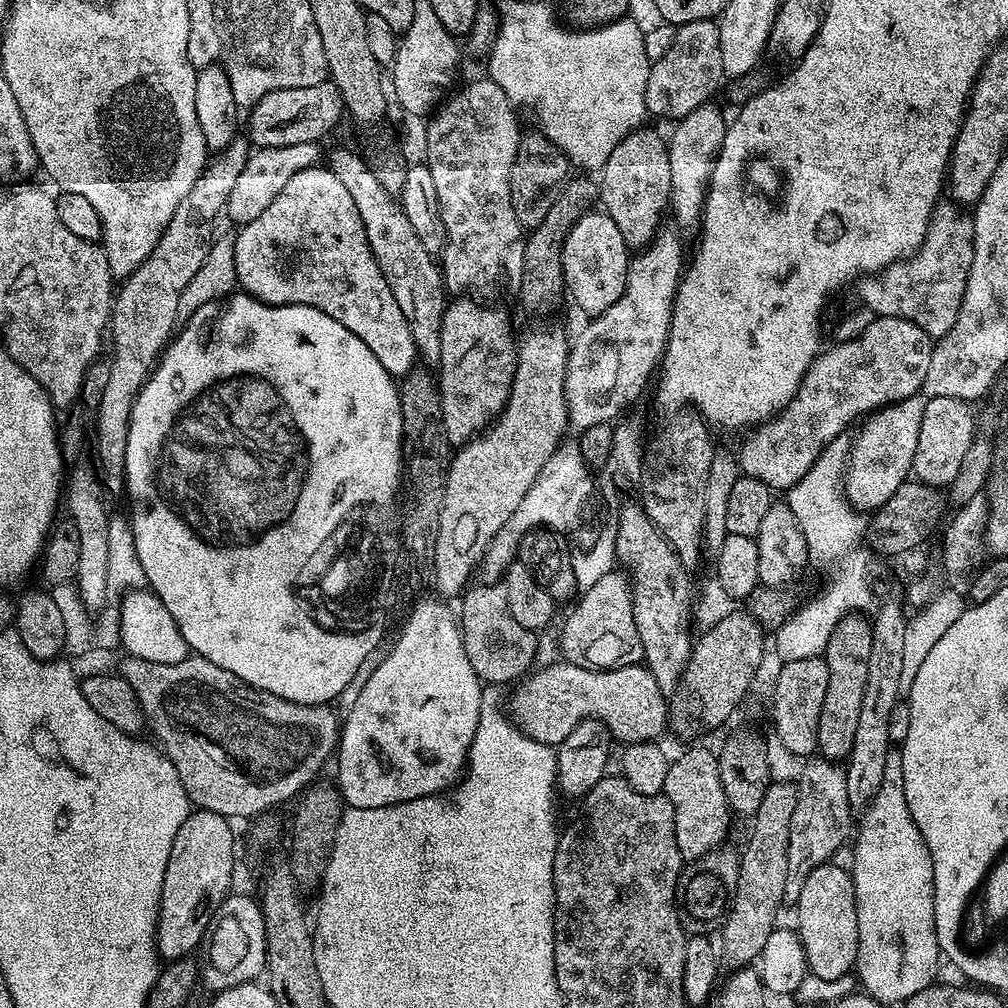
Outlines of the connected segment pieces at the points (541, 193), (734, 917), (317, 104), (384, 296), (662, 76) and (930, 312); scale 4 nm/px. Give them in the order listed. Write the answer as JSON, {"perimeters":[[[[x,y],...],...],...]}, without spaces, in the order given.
{"perimeters":[[[[539,130],[525,131],[520,137],[518,154],[512,167],[512,201],[514,214],[518,218],[521,229],[536,228],[554,202],[558,202],[558,194],[568,184],[570,179],[570,161],[566,153],[558,150],[550,138],[546,138]]],[[[769,783],[755,816],[751,817],[752,833],[748,836],[748,845],[740,852],[738,886],[732,896],[732,906],[718,932],[718,948],[725,969],[735,970],[751,965],[762,954],[772,929],[777,927],[776,915],[780,912],[780,904],[785,903],[790,818],[794,818],[797,795],[795,783]]],[[[331,79],[314,86],[298,86],[267,92],[257,104],[252,105],[248,116],[247,139],[256,148],[294,146],[298,142],[311,144],[323,141],[323,136],[345,115],[344,99]]],[[[328,166],[298,170],[298,174],[282,186],[282,194],[278,194],[258,218],[243,225],[239,231],[234,236],[236,283],[249,296],[264,304],[305,304],[322,310],[322,314],[342,322],[350,334],[362,338],[393,378],[403,378],[417,367],[418,353],[411,324],[402,314],[375,261],[354,198]]],[[[715,19],[699,20],[677,27],[674,44],[666,50],[666,54],[663,54],[662,58],[654,61],[650,70],[650,78],[646,82],[646,106],[649,117],[665,116],[669,122],[675,122],[713,99],[712,95],[715,94],[716,87],[718,87],[718,92],[725,79],[722,70],[722,46],[718,46],[719,29],[719,23]]],[[[937,203],[924,245],[917,252],[907,260],[889,264],[878,278],[864,278],[858,284],[860,300],[864,303],[861,305],[867,311],[876,316],[906,320],[933,338],[944,336],[957,321],[974,258],[973,217],[960,216],[961,209],[955,203],[944,203]]]]}

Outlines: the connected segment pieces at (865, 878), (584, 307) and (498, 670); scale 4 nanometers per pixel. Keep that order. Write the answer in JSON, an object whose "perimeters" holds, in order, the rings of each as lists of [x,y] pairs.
{"perimeters":[[[[889,751],[888,761],[882,774],[882,786],[878,786],[878,794],[874,794],[874,798],[859,817],[858,831],[855,833],[851,848],[850,873],[858,924],[858,948],[854,972],[860,975],[859,987],[881,1006],[887,1004],[900,1006],[906,998],[918,994],[918,990],[926,990],[926,986],[934,983],[937,979],[936,971],[940,968],[940,960],[942,964],[942,953],[934,922],[932,859],[930,850],[910,814],[910,806],[906,806],[902,758],[899,751]]],[[[589,210],[574,222],[570,234],[566,234],[566,242],[562,250],[562,270],[564,271],[564,287],[567,295],[589,317],[601,316],[618,298],[622,298],[622,290],[626,286],[630,249],[622,238],[618,226],[614,226],[614,218],[610,218],[603,210]]],[[[502,582],[481,583],[471,585],[461,599],[460,625],[466,656],[481,683],[506,684],[518,677],[521,679],[535,665],[540,638],[537,633],[515,621]]]]}

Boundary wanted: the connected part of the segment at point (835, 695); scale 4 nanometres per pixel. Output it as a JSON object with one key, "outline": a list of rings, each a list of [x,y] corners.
{"outline":[[[849,614],[842,618],[830,634],[830,642],[826,646],[822,659],[830,670],[830,678],[826,682],[826,702],[822,702],[822,718],[818,718],[818,742],[816,747],[823,759],[833,762],[847,761],[850,750],[854,746],[854,734],[858,730],[858,717],[862,711],[862,698],[866,695],[866,674],[870,667],[870,646],[872,645],[872,625],[864,614]]]}

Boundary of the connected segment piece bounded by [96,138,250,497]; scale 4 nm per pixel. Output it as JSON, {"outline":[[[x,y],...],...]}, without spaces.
{"outline":[[[233,138],[208,160],[204,172],[194,186],[190,186],[186,198],[178,202],[178,210],[174,210],[154,250],[130,275],[123,277],[121,284],[124,285],[121,288],[119,285],[115,293],[110,317],[112,360],[108,381],[100,392],[100,405],[96,408],[96,452],[100,458],[98,475],[109,497],[125,491],[126,438],[134,402],[173,335],[178,298],[206,260],[209,245],[214,240],[212,223],[219,212],[221,215],[227,209],[230,190],[234,190],[234,182],[238,182],[238,174],[242,174],[249,155],[249,141]]]}

